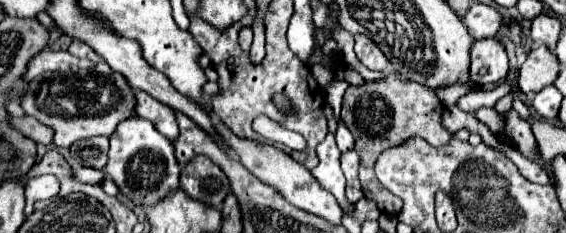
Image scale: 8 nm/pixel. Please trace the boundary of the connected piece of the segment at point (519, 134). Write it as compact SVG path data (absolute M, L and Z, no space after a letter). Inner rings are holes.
M510 110L504 116L508 120L506 120L506 130L502 134L508 136L516 144L516 148L520 150L522 156L528 156L530 160L536 160L536 162L540 162L544 166L544 158L538 154L538 146L536 146L536 138L532 134L530 122L522 120L514 110Z

